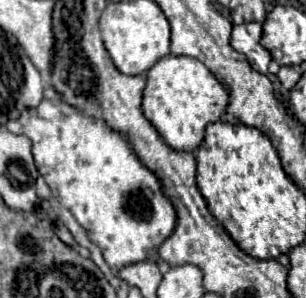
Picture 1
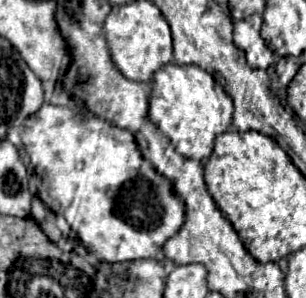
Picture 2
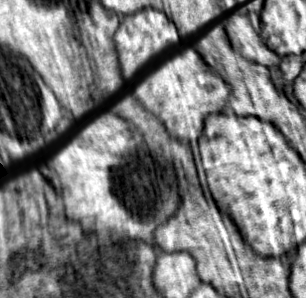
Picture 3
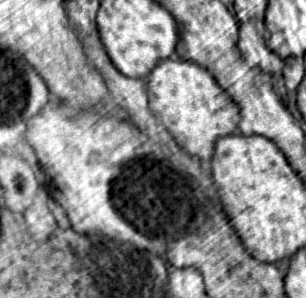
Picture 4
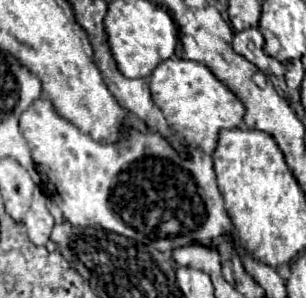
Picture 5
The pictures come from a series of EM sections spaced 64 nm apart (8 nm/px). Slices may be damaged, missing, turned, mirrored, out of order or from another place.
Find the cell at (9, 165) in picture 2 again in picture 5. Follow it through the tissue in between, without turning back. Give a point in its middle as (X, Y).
(16, 184)

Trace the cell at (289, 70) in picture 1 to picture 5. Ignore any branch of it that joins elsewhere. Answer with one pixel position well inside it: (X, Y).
(295, 75)

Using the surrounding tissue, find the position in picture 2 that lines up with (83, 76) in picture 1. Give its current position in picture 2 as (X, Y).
(84, 77)

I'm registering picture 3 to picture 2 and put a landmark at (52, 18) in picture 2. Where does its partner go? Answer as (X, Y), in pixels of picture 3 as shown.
(61, 27)

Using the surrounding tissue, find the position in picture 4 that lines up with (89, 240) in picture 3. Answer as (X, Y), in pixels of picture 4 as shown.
(100, 251)

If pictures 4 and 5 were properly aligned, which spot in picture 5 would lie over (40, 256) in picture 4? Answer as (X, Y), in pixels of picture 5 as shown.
(41, 258)

